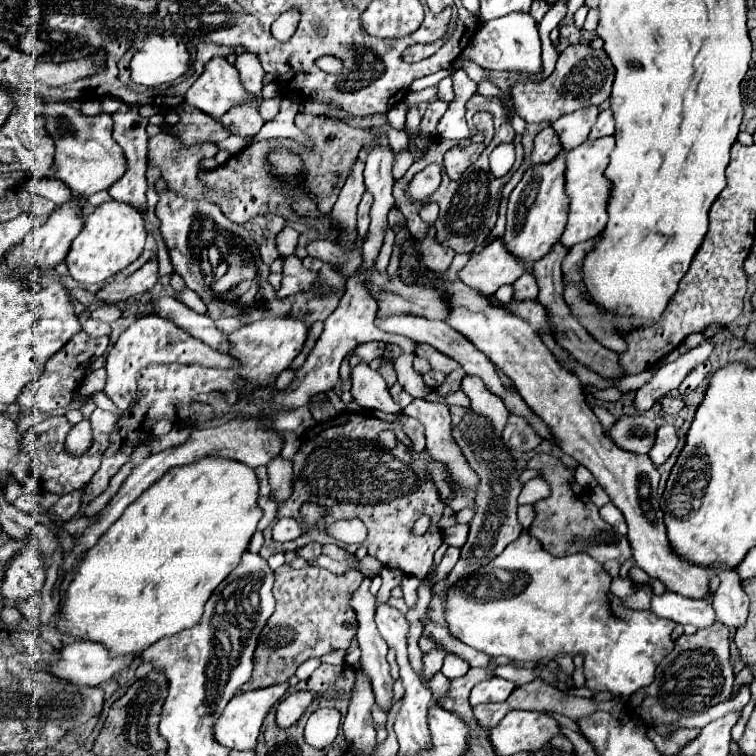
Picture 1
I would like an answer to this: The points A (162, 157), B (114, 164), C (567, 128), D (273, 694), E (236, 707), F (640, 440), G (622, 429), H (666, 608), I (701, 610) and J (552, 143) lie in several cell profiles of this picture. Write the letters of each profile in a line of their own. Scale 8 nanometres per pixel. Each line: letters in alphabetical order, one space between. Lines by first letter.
A
B
C
D E
F G
H I
J

